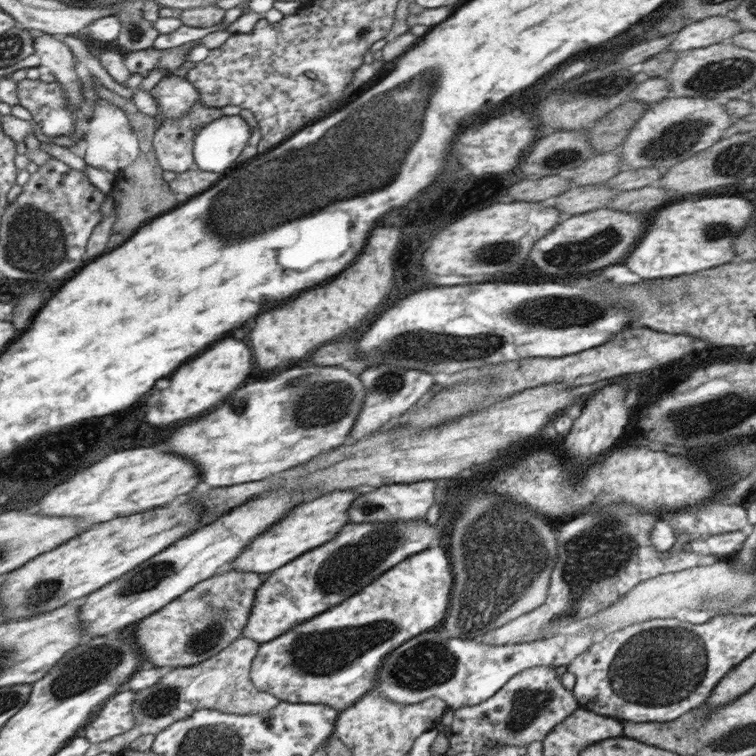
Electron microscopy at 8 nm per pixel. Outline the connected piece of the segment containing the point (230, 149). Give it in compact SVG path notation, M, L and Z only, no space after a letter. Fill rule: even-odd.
M221 116L202 126L195 140L195 166L223 172L239 156L249 135L249 127L239 116Z

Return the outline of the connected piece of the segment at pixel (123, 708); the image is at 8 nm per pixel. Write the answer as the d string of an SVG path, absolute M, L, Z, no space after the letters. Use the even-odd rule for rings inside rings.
M119 690L107 700L92 723L87 724L79 732L79 736L88 738L92 744L99 744L111 740L122 732L127 732L129 728L133 728L133 715L131 715L133 700L135 700L133 691Z

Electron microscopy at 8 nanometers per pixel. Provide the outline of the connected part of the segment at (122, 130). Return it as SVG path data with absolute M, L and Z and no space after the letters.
M99 98L95 108L95 117L86 122L86 134L83 138L86 142L86 149L82 159L86 165L119 175L127 170L140 155L137 136L125 114L121 110L115 110L107 100Z

